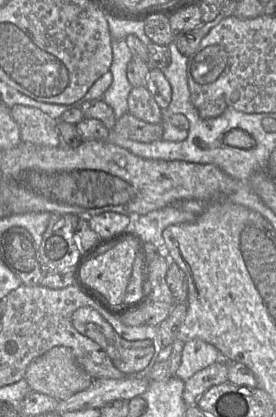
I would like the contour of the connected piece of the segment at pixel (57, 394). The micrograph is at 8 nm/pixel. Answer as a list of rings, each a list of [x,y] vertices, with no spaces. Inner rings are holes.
[[[56,346],[31,361],[24,378],[31,390],[58,400],[87,389],[93,382],[65,346]]]

